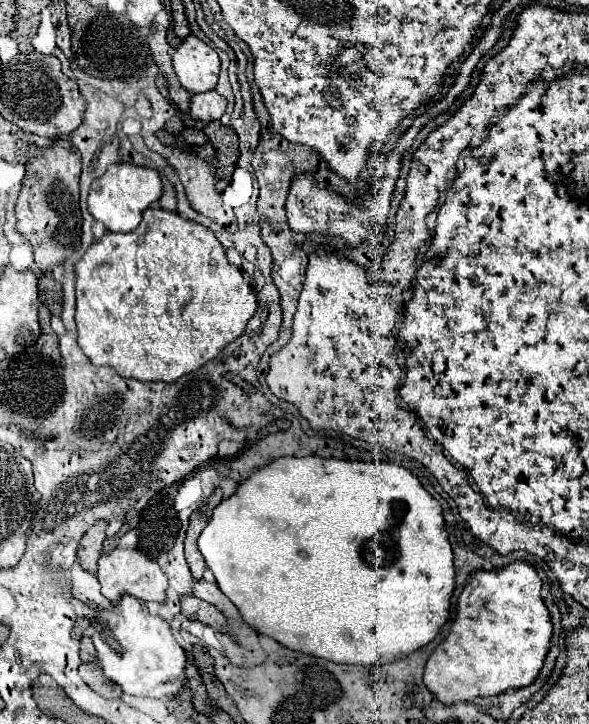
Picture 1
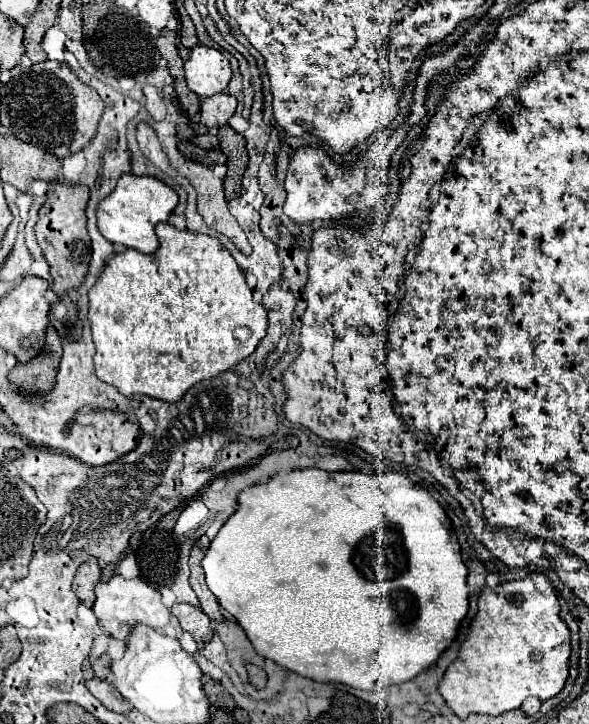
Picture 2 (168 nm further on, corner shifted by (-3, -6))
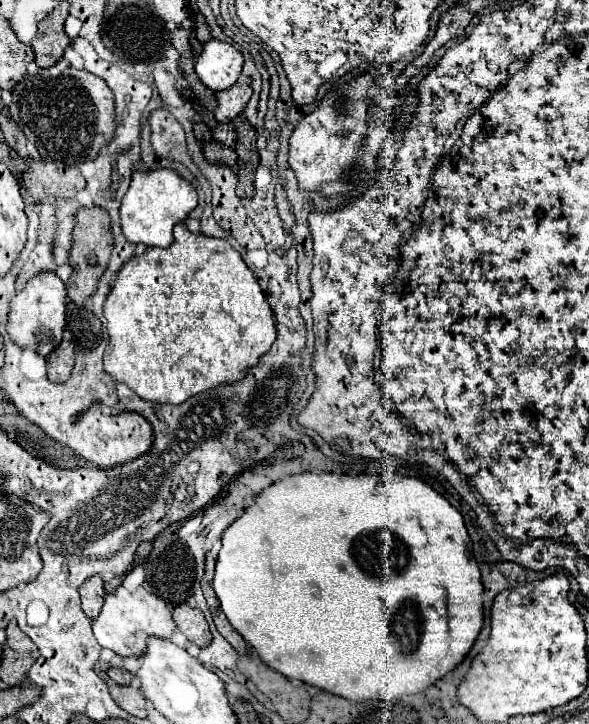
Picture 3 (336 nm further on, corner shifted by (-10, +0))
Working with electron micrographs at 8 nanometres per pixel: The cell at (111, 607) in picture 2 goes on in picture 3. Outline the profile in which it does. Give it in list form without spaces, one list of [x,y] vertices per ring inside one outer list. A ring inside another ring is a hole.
[[[118,586],[112,594],[104,596],[104,606],[100,610],[100,616],[94,620],[94,636],[100,646],[114,650],[120,656],[140,656],[146,648],[148,636],[160,636],[170,638],[176,622],[172,620],[174,606],[158,598],[154,592],[146,590],[144,586],[138,586],[134,592],[128,592],[124,586]]]

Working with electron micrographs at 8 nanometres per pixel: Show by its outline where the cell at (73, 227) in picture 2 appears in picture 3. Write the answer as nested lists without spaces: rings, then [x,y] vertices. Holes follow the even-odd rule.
[[[100,206],[78,208],[76,224],[74,224],[74,230],[72,230],[72,248],[68,250],[68,262],[70,262],[74,272],[72,272],[72,276],[66,284],[66,296],[76,306],[82,306],[84,300],[94,294],[96,284],[98,284],[100,276],[104,274],[104,270],[108,266],[110,252],[112,252],[112,234],[110,234],[108,212]]]

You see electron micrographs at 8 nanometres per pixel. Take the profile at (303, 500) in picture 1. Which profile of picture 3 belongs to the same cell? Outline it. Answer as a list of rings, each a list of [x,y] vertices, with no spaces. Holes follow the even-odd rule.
[[[302,472],[286,476],[262,490],[254,504],[234,520],[222,534],[222,548],[216,558],[212,588],[220,600],[220,608],[230,624],[242,634],[242,638],[256,648],[260,658],[276,672],[344,696],[352,702],[360,700],[396,700],[404,694],[422,692],[444,674],[456,668],[472,648],[476,636],[482,630],[482,582],[476,558],[472,556],[472,542],[468,538],[462,514],[442,498],[432,486],[414,476],[402,474],[332,474],[332,472]]]

